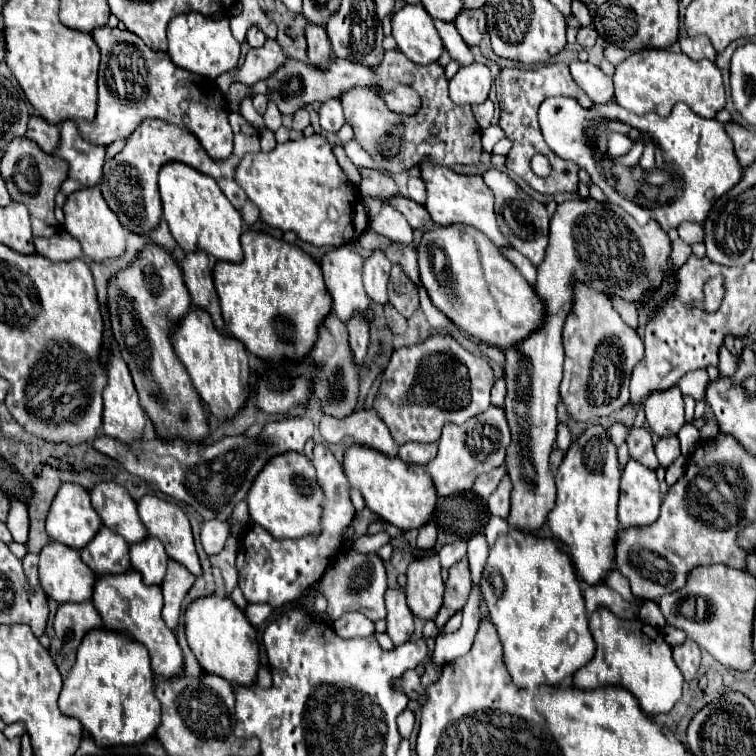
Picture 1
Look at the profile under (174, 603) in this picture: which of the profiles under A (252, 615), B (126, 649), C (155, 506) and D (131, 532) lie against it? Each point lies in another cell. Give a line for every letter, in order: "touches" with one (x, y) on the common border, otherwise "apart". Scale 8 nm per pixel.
A: apart
B: apart
C: touches (183, 566)
D: apart

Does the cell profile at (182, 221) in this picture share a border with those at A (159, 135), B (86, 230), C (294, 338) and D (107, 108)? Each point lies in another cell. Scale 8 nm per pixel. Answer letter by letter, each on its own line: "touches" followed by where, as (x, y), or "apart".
A: touches (198, 171)
B: apart
C: touches (243, 252)
D: apart

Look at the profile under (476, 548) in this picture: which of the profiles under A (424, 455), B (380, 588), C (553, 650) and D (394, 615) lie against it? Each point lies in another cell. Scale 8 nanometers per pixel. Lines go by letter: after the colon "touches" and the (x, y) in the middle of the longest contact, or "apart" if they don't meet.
A: apart
B: apart
C: touches (484, 566)
D: apart

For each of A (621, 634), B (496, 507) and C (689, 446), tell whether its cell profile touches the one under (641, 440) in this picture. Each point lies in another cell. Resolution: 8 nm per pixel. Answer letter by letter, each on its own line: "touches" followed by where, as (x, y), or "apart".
A: apart
B: apart
C: apart

